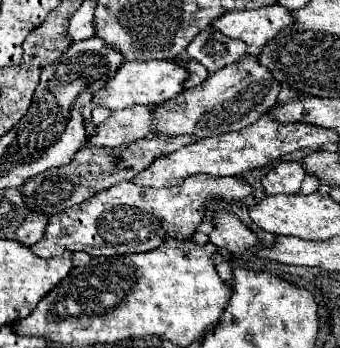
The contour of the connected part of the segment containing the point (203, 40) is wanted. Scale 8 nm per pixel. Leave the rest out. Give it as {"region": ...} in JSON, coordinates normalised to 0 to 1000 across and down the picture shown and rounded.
{"region":[[[612,72],[559,118],[547,152],[559,170],[594,181],[612,210],[629,210],[647,193],[700,175],[724,152],[724,141],[729,129],[718,129],[718,118],[682,118],[676,106],[659,106],[659,95],[635,95],[635,83]]]}

